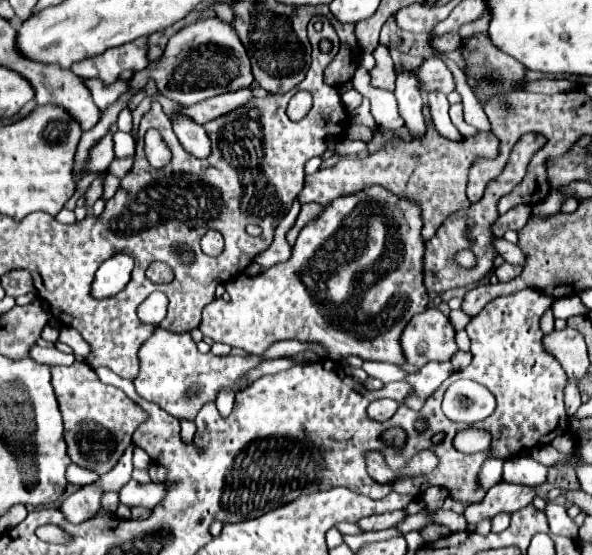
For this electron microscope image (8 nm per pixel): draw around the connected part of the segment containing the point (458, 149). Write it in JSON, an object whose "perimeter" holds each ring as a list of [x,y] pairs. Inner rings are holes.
{"perimeter":[[[377,128],[377,132],[383,134],[383,136],[389,136],[389,140],[375,154],[363,156],[363,158],[343,156],[335,166],[321,168],[319,172],[307,176],[305,178],[305,188],[299,194],[301,204],[319,202],[321,206],[325,206],[337,196],[345,196],[345,194],[351,194],[355,190],[363,190],[363,188],[367,188],[371,184],[381,184],[381,186],[385,186],[385,188],[389,188],[389,190],[393,190],[397,194],[407,192],[407,196],[411,196],[411,198],[415,198],[419,202],[419,206],[423,210],[423,238],[429,240],[429,238],[435,236],[437,228],[445,222],[447,216],[451,216],[453,212],[457,212],[463,206],[469,206],[469,200],[465,196],[465,186],[467,186],[469,166],[473,164],[473,160],[477,156],[497,156],[499,154],[499,140],[491,132],[477,132],[471,138],[463,138],[463,142],[451,142],[451,140],[443,138],[436,130],[433,134],[426,133],[423,138],[411,138],[411,134],[407,134],[407,132],[389,132],[389,130],[383,130],[383,128]]]}

